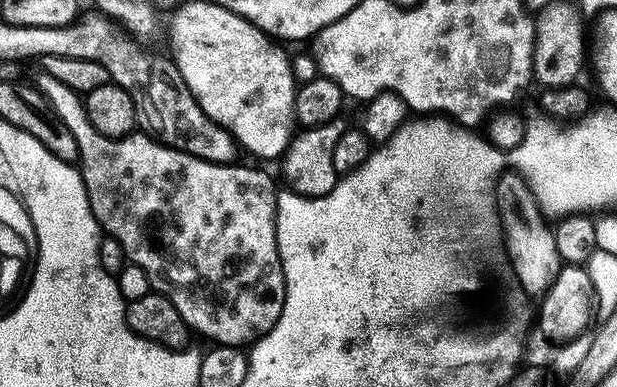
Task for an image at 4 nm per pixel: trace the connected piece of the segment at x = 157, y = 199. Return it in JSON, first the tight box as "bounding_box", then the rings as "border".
{"bounding_box":[35,80,285,347],"border":[[[44,80],[36,83],[35,89],[49,106],[59,116],[63,124],[67,124],[67,132],[75,136],[77,145],[77,157],[79,159],[79,169],[81,179],[87,192],[87,200],[91,204],[91,212],[95,220],[101,226],[102,231],[108,237],[119,240],[123,248],[126,259],[132,265],[143,268],[147,272],[147,280],[150,287],[156,293],[162,294],[179,312],[179,316],[189,327],[190,331],[202,334],[205,338],[210,338],[210,343],[219,346],[240,346],[248,347],[257,341],[279,320],[279,312],[283,312],[285,303],[285,281],[283,280],[283,264],[279,260],[279,248],[277,247],[277,207],[275,205],[275,185],[261,170],[256,170],[253,166],[237,166],[238,164],[226,164],[223,162],[208,162],[202,158],[196,158],[190,154],[184,154],[178,150],[172,150],[170,146],[164,146],[162,142],[154,140],[150,135],[144,132],[134,132],[125,135],[124,138],[108,138],[98,132],[93,127],[91,120],[85,111],[85,104],[82,95],[77,94],[67,84],[59,84],[52,80]]]}

